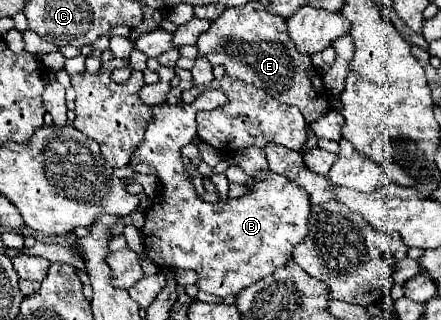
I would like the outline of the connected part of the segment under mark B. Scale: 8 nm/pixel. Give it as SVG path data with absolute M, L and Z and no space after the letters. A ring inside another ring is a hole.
M163 100L151 106L151 110L153 120L147 122L143 132L145 138L133 150L131 164L145 162L153 166L165 196L157 196L151 210L145 214L143 256L153 260L159 268L191 268L201 272L197 286L213 296L235 296L255 280L273 274L291 258L293 248L307 236L309 194L295 182L267 170L263 176L251 178L245 196L205 202L195 192L193 178L185 172L181 160L181 148L197 134L197 108L185 102L169 104Z

